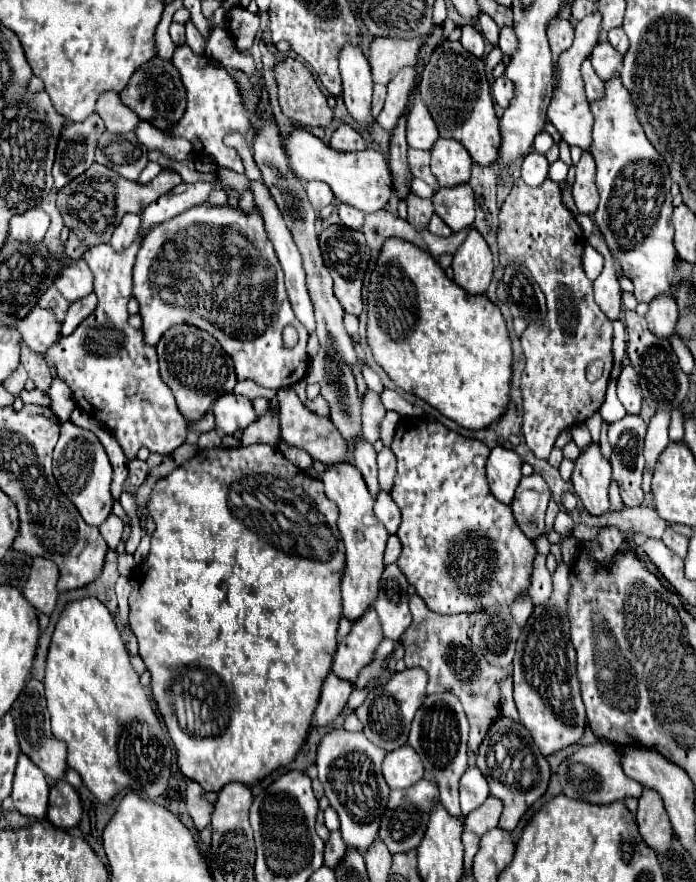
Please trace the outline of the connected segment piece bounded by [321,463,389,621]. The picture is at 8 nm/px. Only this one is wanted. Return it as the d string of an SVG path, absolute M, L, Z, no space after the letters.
M347 463L347 467L331 467L321 473L321 481L325 485L325 493L339 507L339 533L345 543L345 575L341 579L341 599L343 599L343 615L351 621L359 619L367 607L373 603L375 593L379 589L379 577L385 567L383 551L387 543L387 531L373 517L373 497L355 465Z

